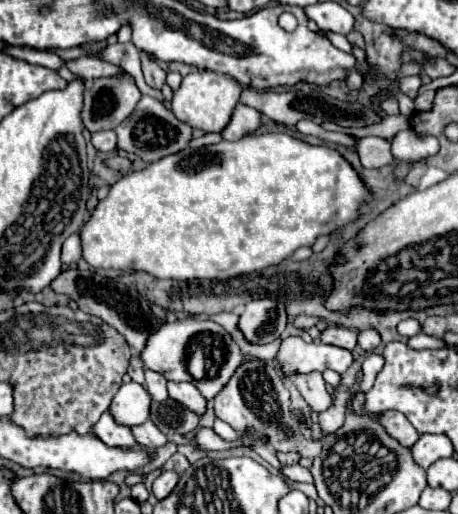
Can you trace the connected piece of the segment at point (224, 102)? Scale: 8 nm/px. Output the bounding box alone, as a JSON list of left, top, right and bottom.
[170,70,242,132]

